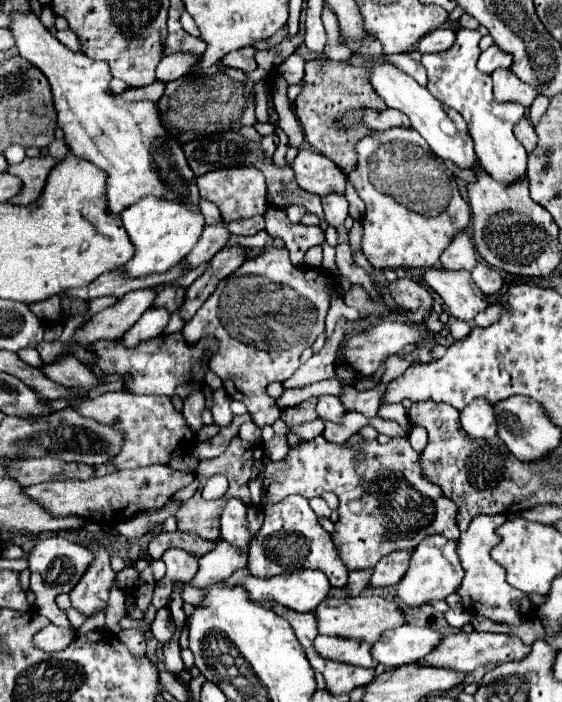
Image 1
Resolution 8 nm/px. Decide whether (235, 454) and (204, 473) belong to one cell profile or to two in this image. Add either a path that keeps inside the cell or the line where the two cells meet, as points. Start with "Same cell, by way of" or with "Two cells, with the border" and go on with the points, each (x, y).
Same cell, by way of (221, 463)

